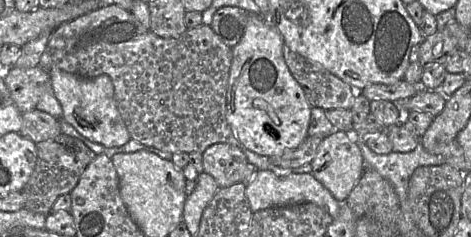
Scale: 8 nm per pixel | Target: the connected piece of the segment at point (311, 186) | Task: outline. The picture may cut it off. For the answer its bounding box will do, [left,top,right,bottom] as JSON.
[245,170,341,219]

